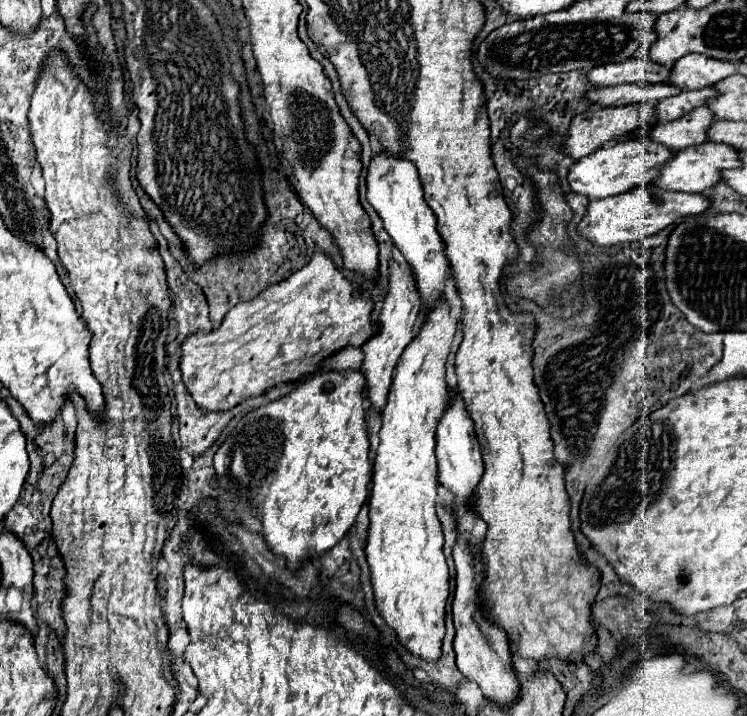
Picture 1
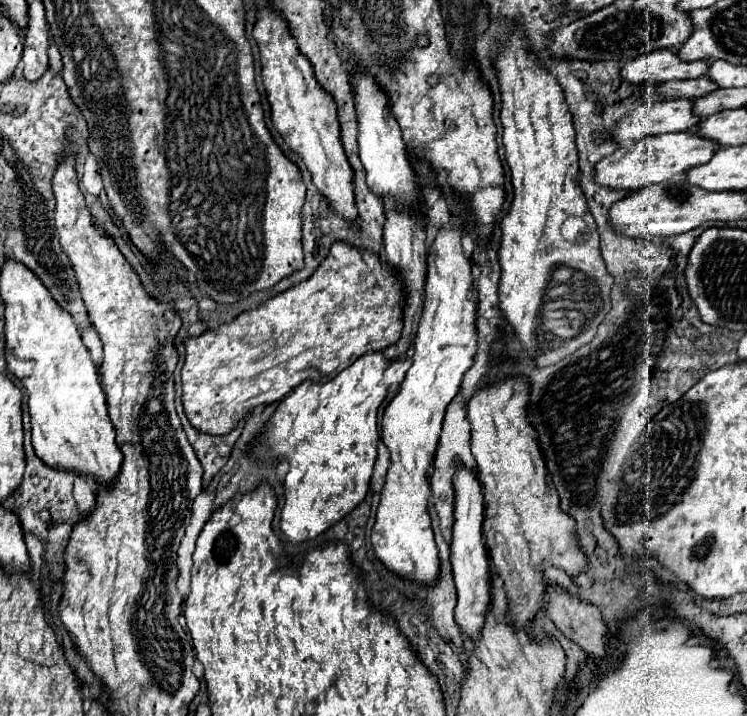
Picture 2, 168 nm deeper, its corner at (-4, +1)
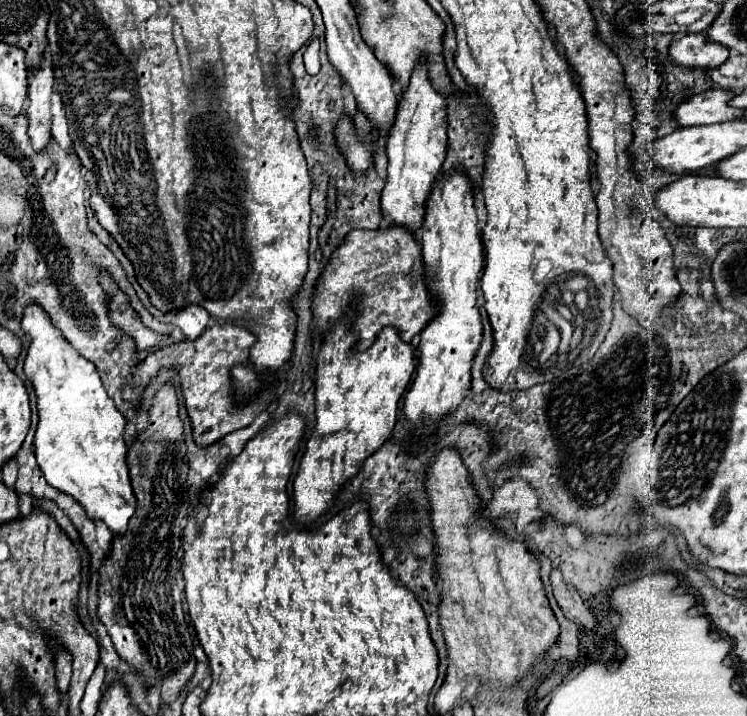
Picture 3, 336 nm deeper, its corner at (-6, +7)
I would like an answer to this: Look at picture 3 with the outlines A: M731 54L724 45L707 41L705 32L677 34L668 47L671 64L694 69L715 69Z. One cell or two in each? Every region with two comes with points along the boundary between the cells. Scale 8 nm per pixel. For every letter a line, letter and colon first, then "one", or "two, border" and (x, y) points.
A: one

